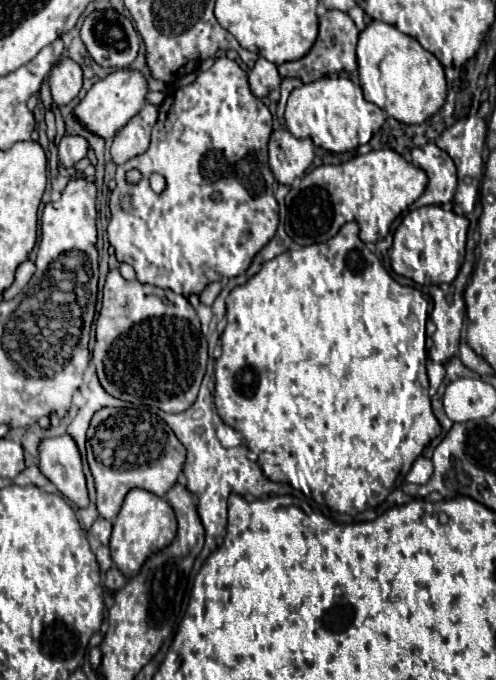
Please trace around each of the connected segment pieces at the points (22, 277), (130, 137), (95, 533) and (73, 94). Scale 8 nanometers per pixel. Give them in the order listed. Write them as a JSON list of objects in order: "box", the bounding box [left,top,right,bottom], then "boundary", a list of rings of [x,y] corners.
[{"box":[5,258,35,300],"boundary":[[[31,258],[23,260],[23,262],[19,264],[17,272],[15,272],[15,282],[13,282],[13,286],[5,292],[5,300],[9,300],[9,298],[13,298],[15,294],[19,294],[19,292],[25,288],[25,284],[31,280],[33,272],[35,272],[35,262],[33,262]]]},{"box":[111,104,157,164],"boundary":[[[145,104],[137,116],[133,116],[127,126],[123,126],[111,144],[111,158],[115,164],[123,164],[129,158],[143,154],[149,148],[151,128],[157,122],[157,106]]]},{"box":[89,518,111,546],"boundary":[[[99,518],[93,526],[91,526],[91,530],[89,530],[89,534],[93,536],[93,538],[97,538],[103,546],[107,546],[109,544],[109,536],[111,536],[111,520],[105,520],[105,518]]]},{"box":[51,60,83,106],"boundary":[[[63,60],[57,62],[51,70],[51,94],[53,100],[59,106],[69,104],[71,100],[77,98],[81,86],[83,86],[83,76],[81,76],[81,66],[75,64],[73,60]]]}]

